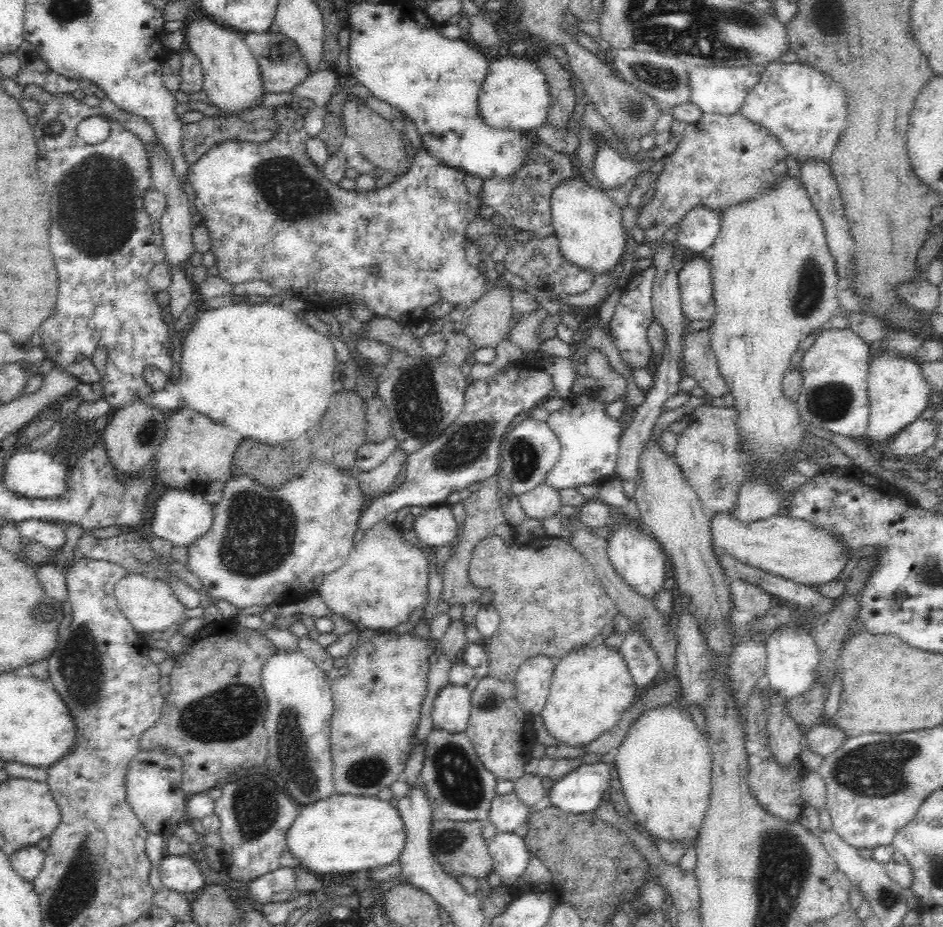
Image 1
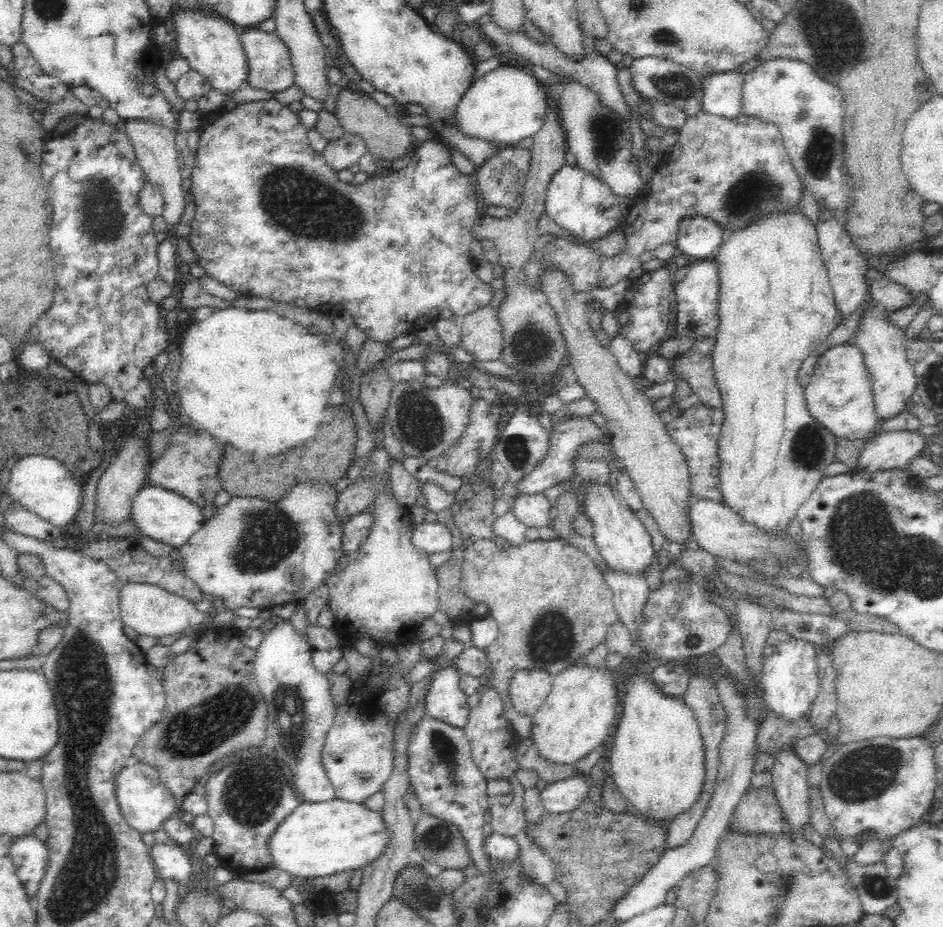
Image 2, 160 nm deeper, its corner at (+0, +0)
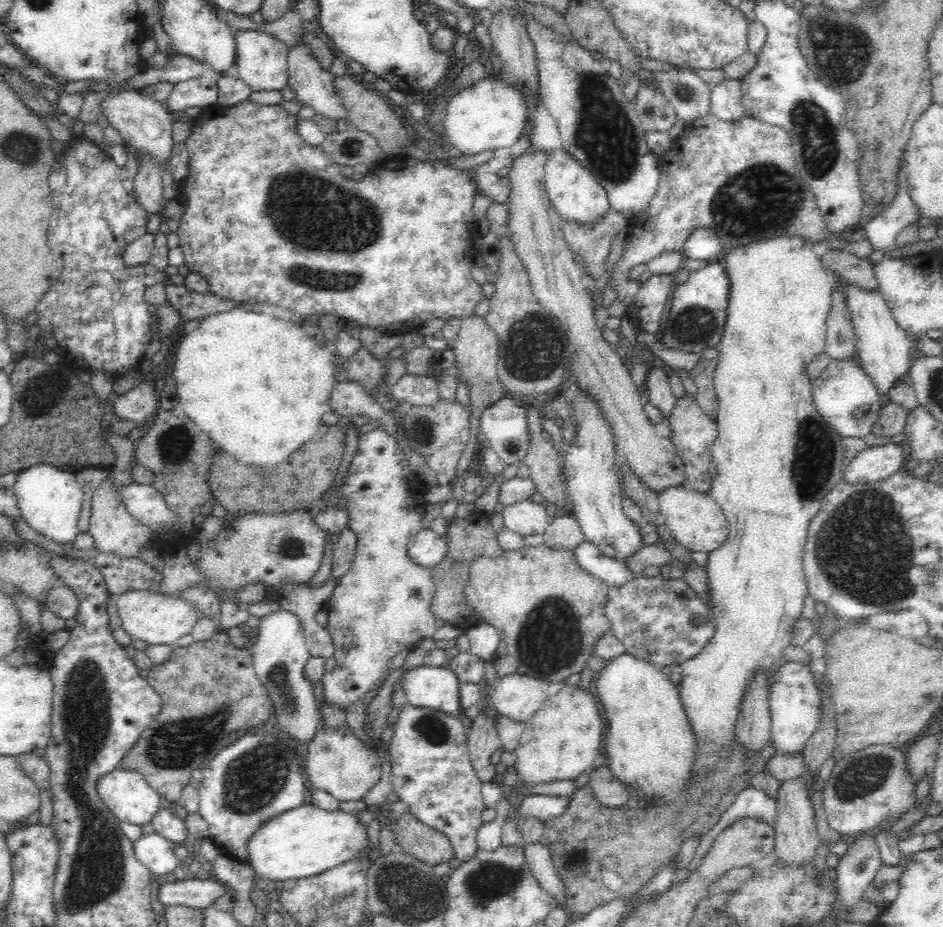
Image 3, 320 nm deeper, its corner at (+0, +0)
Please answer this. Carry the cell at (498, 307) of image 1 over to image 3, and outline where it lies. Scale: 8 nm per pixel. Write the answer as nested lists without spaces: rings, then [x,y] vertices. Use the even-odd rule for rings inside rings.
[[[472,315],[461,319],[461,327],[454,338],[453,353],[455,356],[452,368],[447,370],[448,375],[454,375],[458,382],[463,382],[470,394],[470,401],[474,406],[474,412],[480,414],[486,406],[490,407],[494,402],[498,402],[506,397],[505,388],[500,382],[497,373],[498,364],[498,341],[494,331],[491,331],[484,321],[484,317]],[[491,384],[489,394],[484,392],[483,386]]]

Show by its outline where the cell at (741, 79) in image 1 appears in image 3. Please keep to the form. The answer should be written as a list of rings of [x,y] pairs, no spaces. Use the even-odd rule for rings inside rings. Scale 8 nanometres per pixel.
[[[724,79],[711,89],[711,113],[724,122],[738,122],[748,116],[746,107],[742,104],[740,79]]]

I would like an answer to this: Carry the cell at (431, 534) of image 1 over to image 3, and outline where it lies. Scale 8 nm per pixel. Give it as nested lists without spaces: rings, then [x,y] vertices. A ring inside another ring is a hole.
[[[434,527],[422,529],[412,540],[410,540],[408,549],[410,561],[431,569],[447,554],[447,540],[445,537],[439,537],[434,532]]]

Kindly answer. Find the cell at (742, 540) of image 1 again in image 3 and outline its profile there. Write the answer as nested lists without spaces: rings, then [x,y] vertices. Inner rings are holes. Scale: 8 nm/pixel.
[[[682,485],[672,486],[662,489],[658,494],[658,504],[665,526],[672,531],[674,541],[685,549],[708,554],[716,551],[726,541],[726,517],[708,493],[686,489]]]

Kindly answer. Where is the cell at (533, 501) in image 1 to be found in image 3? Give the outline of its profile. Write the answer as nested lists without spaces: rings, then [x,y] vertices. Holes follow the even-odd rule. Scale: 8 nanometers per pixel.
[[[529,498],[505,506],[501,511],[501,515],[504,529],[517,532],[523,538],[543,535],[550,521],[546,514],[546,503],[537,504]]]

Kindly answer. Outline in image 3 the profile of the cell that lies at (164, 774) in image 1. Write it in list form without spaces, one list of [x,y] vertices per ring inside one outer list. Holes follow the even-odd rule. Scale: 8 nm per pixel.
[[[114,769],[112,772],[106,772],[106,774],[98,776],[94,787],[96,787],[96,791],[98,791],[100,799],[102,799],[102,804],[106,805],[106,807],[112,811],[112,815],[119,821],[122,820],[122,822],[128,824],[142,826],[143,824],[150,823],[150,818],[158,812],[158,808],[166,803],[161,796],[146,783],[146,779],[142,778],[142,775],[136,771]]]

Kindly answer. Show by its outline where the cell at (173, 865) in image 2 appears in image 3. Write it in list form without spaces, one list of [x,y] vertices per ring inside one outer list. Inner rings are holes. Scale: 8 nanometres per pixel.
[[[156,831],[142,834],[132,842],[134,857],[156,877],[168,875],[179,864],[180,860],[174,854],[176,846]]]

